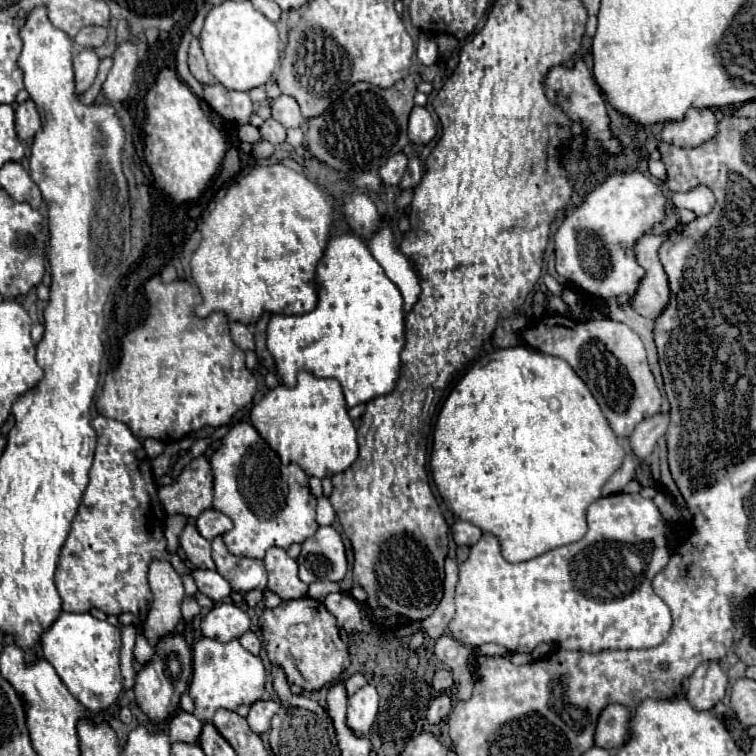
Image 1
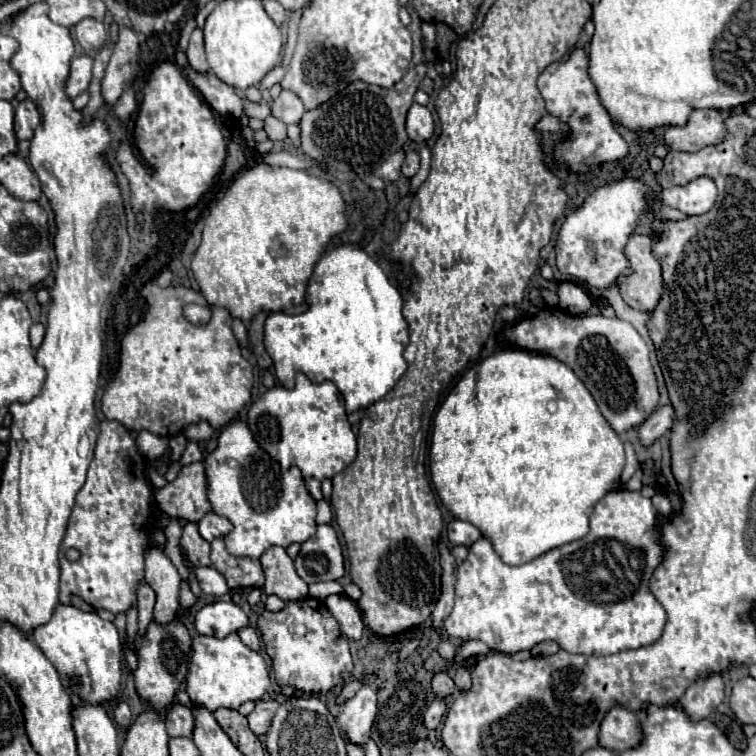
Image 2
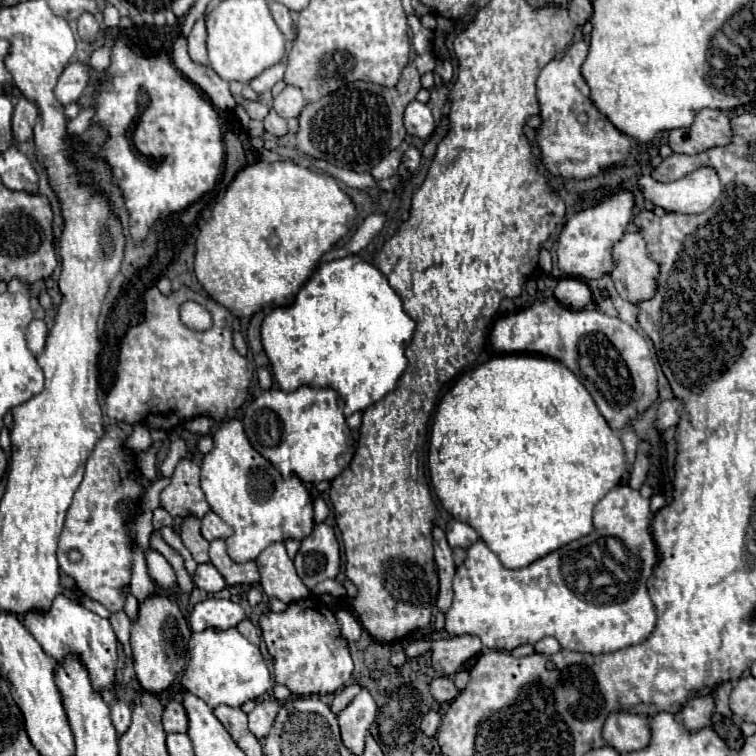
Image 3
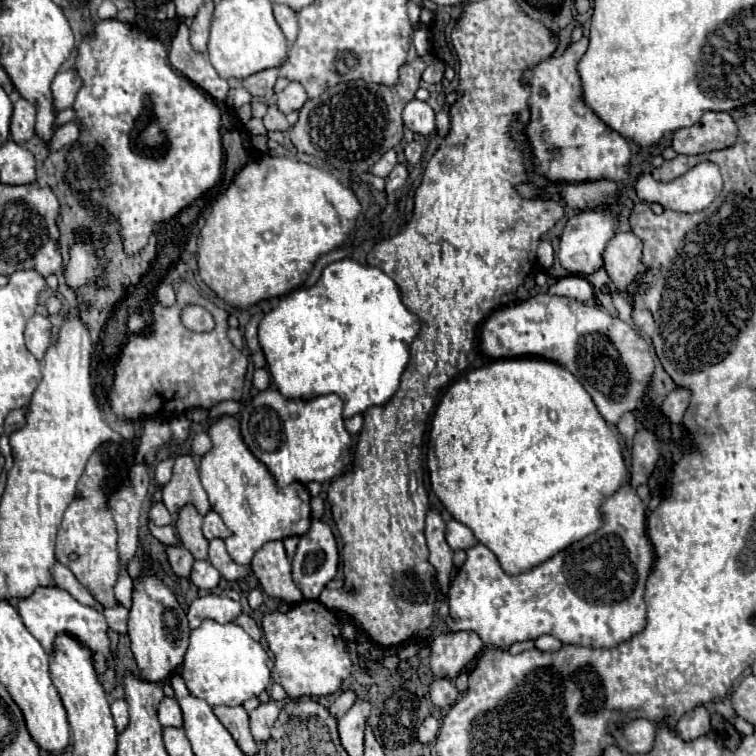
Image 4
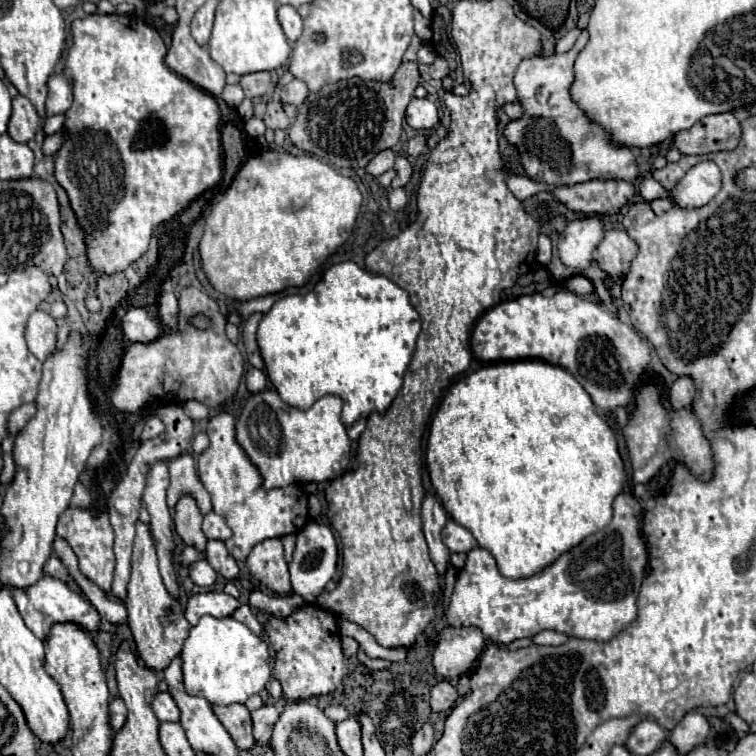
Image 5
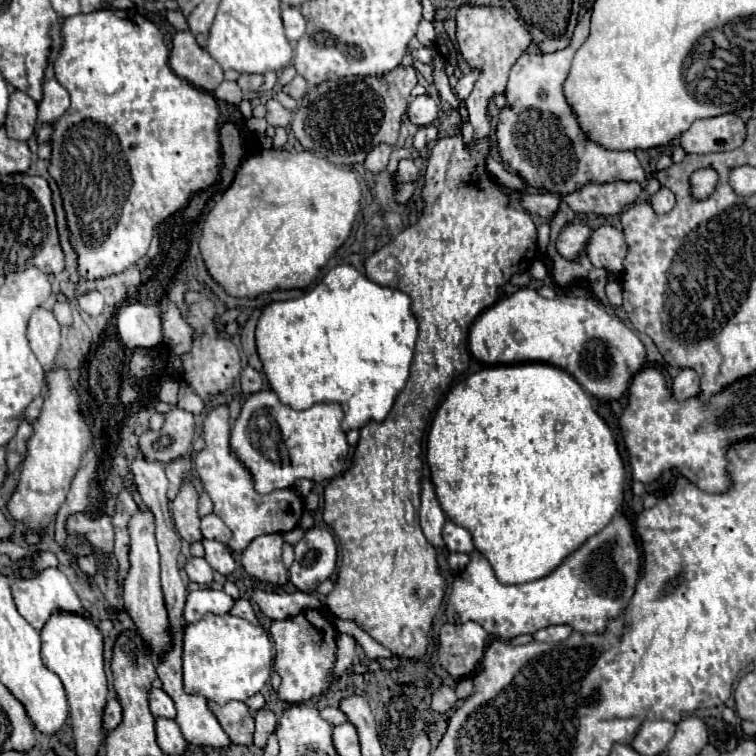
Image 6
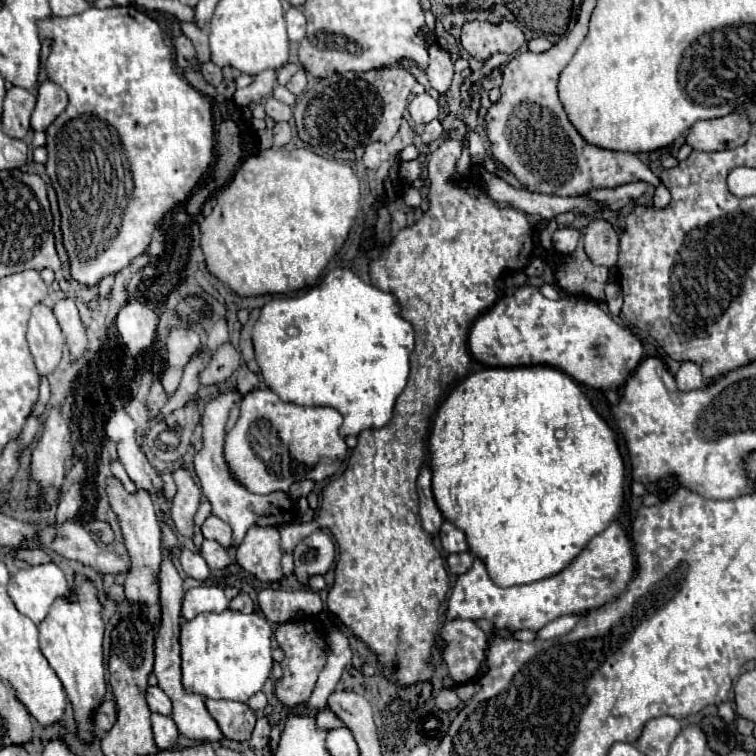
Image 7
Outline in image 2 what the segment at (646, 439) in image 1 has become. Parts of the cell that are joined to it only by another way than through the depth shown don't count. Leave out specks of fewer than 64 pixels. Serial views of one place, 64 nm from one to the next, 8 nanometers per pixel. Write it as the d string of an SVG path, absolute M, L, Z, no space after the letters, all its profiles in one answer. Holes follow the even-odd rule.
M666 404L666 406L658 406L654 410L654 414L650 418L646 418L640 428L638 428L638 438L644 446L652 444L654 440L658 440L666 430L672 428L674 422L674 406Z

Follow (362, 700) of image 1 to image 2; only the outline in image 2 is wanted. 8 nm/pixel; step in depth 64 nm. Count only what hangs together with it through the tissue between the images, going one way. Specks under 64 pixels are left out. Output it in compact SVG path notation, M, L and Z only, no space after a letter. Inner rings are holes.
M362 686L354 698L350 698L342 708L338 708L336 718L344 732L344 738L350 744L366 744L370 736L370 728L376 720L376 692L368 686Z

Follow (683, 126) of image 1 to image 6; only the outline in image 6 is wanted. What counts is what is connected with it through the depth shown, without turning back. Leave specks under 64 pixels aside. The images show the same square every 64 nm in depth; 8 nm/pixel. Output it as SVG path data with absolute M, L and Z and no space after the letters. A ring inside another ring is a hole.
M736 114L696 120L682 136L680 144L688 154L736 150L746 138L746 122Z

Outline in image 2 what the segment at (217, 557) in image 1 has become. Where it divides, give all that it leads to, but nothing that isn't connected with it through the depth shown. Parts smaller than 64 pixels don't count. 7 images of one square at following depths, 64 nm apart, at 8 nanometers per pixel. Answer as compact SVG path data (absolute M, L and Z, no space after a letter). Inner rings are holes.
M216 538L212 542L210 552L212 566L226 578L230 588L262 588L264 586L264 572L260 568L260 560L252 558L236 558L228 554L224 540Z

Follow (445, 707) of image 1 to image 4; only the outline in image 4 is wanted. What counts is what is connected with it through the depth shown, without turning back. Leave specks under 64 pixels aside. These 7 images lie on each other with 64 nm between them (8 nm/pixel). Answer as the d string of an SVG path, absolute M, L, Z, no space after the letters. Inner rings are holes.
M428 716L418 730L418 742L420 744L432 744L436 738L436 732L438 732L438 720L434 716Z

